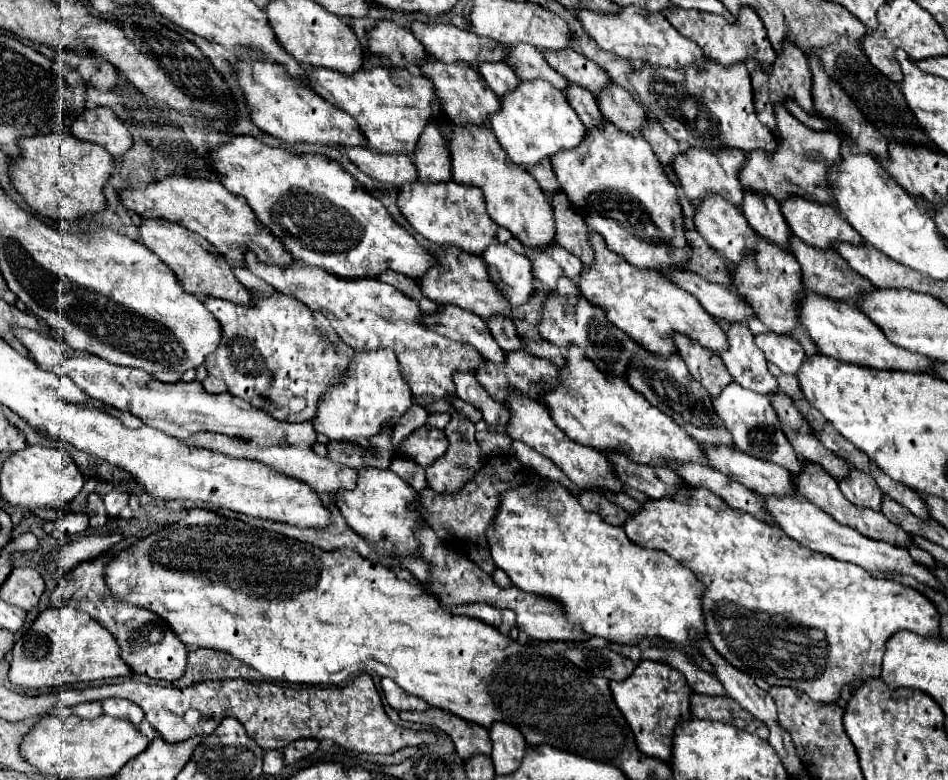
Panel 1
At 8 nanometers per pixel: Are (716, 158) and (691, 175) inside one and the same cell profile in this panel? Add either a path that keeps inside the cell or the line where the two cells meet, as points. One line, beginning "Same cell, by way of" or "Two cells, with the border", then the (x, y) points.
Same cell, by way of (700, 159)

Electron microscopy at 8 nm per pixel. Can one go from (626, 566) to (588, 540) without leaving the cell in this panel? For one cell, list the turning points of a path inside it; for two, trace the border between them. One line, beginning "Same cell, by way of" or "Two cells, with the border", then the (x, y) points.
Same cell, by way of (606, 555)

